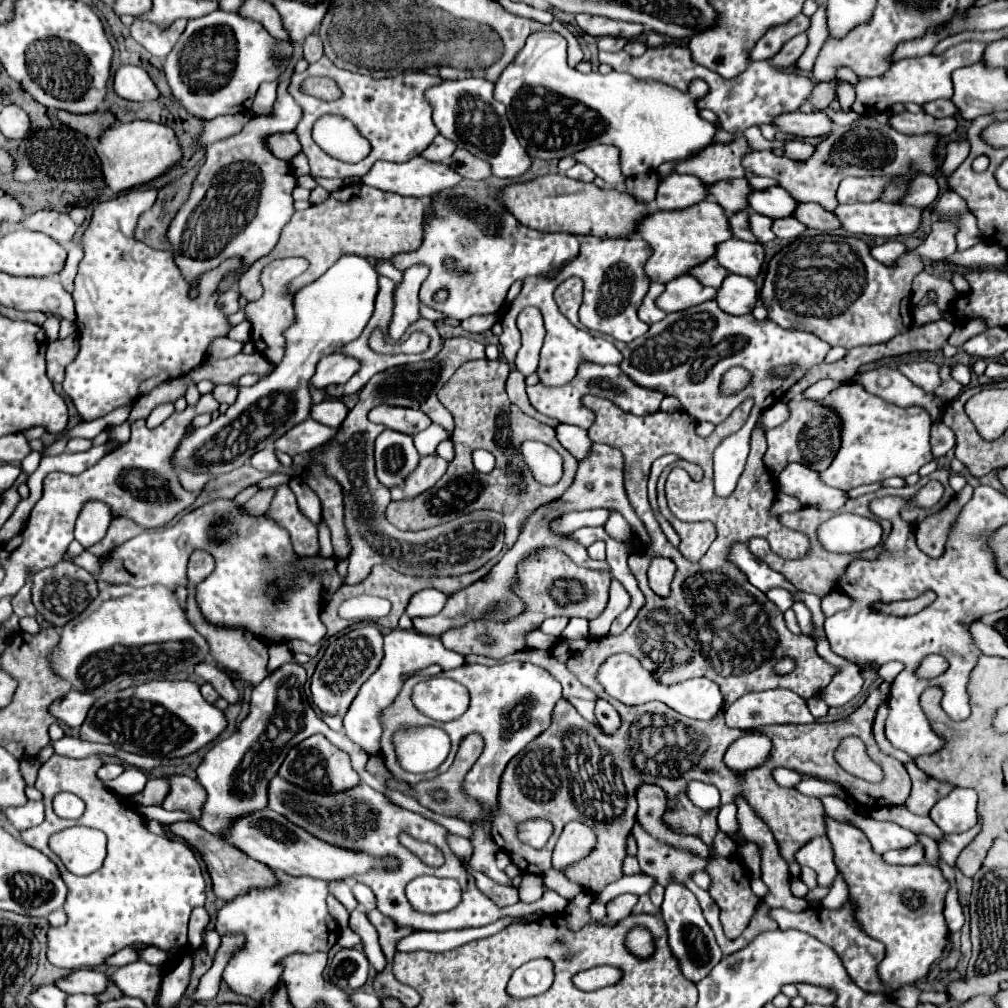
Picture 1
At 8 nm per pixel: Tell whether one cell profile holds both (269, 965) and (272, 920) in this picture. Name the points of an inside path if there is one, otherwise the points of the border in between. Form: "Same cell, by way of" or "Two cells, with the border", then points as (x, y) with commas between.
Same cell, by way of (271, 943)

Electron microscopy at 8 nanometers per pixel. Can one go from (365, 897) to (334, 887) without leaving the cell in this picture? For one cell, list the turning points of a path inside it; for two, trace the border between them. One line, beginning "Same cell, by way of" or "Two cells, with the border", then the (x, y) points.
Two cells, with the border (355, 882), (354, 885), (352, 885), (352, 891), (355, 895), (356, 901), (358, 902), (358, 909)

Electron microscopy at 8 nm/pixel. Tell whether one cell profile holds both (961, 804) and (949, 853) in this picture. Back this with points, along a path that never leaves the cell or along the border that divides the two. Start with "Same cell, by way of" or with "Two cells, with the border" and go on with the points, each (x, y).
Two cells, with the border (944, 835), (956, 834), (964, 832), (965, 830), (969, 830), (969, 828), (972, 828), (977, 823), (978, 815)

